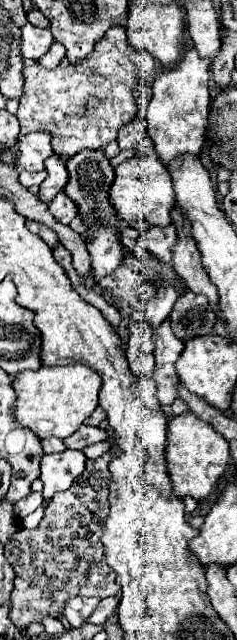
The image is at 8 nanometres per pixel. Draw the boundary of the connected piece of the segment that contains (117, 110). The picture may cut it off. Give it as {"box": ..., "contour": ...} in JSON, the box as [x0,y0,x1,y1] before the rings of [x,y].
{"box":[18,25,154,157],"contour":[[[112,25],[106,35],[94,43],[92,53],[78,65],[72,65],[66,57],[60,61],[56,69],[44,69],[38,65],[30,65],[22,69],[24,75],[24,91],[20,97],[18,119],[20,119],[20,133],[28,135],[32,131],[46,131],[52,135],[52,149],[72,157],[84,149],[102,149],[110,141],[118,137],[118,131],[136,117],[138,105],[134,99],[134,79],[148,77],[150,69],[154,69],[154,59],[144,49],[138,49],[128,43],[124,27]]]}

